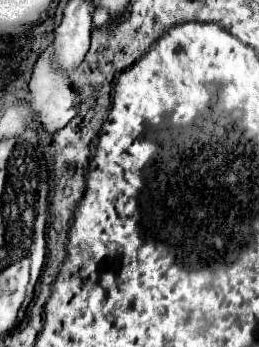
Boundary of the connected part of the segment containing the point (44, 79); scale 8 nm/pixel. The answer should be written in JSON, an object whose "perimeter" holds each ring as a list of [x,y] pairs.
{"perimeter":[[[46,50],[38,58],[30,80],[30,108],[34,122],[54,134],[74,118],[78,104],[80,98],[70,88],[68,74],[58,74],[58,70],[50,66],[50,50]]]}

